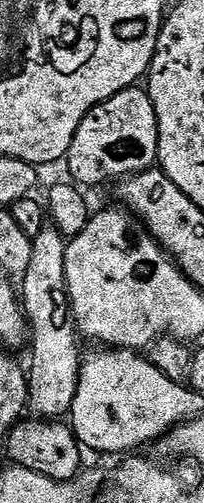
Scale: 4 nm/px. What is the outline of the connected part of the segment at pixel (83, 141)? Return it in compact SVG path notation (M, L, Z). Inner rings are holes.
M135 85L116 93L108 101L92 108L70 146L68 164L73 182L94 187L109 179L125 180L142 171L149 171L158 161L158 118L149 90Z

